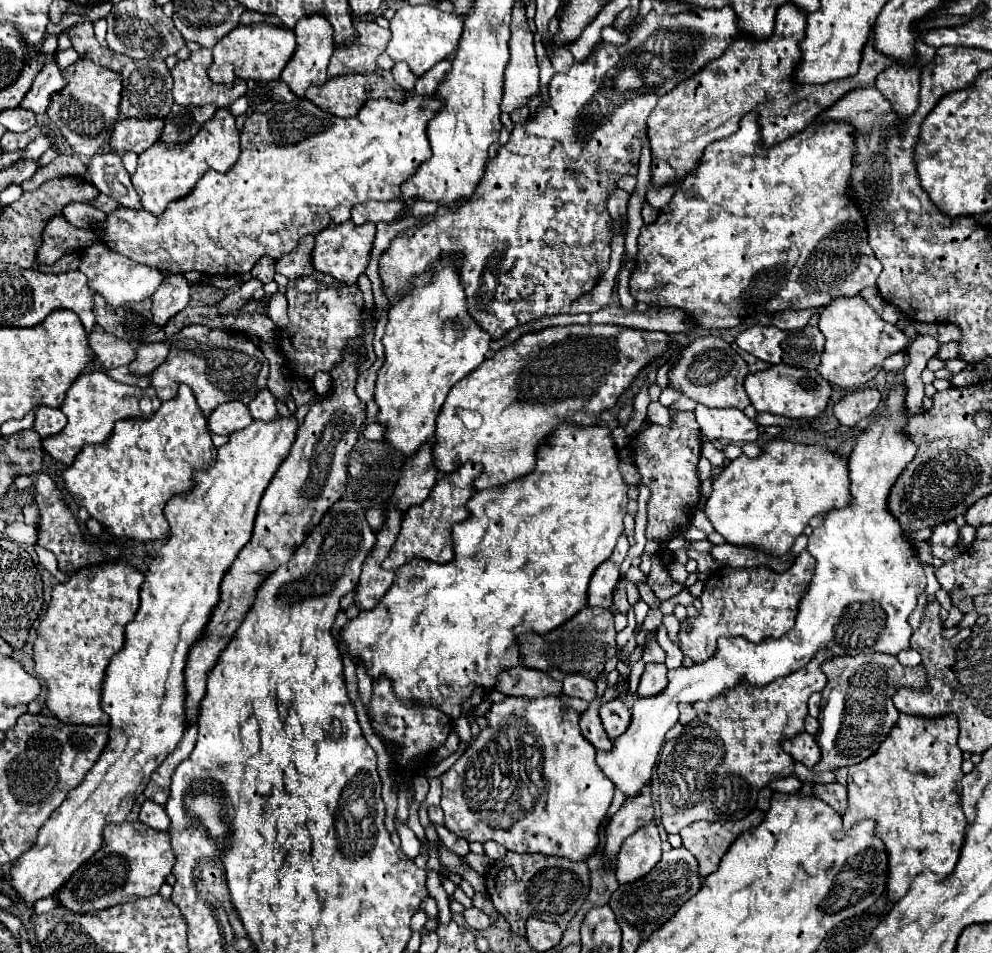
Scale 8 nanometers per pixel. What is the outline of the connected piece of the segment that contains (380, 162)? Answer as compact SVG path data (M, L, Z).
M410 90L404 102L392 102L388 98L366 100L360 112L350 118L328 114L306 98L282 102L272 106L266 114L254 112L246 118L244 130L240 132L240 158L228 172L208 170L194 188L194 194L170 202L166 212L158 218L146 210L120 206L116 212L108 214L106 222L98 224L100 236L112 250L158 270L170 268L176 274L196 270L204 276L246 274L262 256L274 260L282 258L298 246L302 236L316 236L330 220L336 224L350 220L350 210L356 204L368 200L394 200L398 196L398 186L432 154L426 124L442 108L442 102L434 96L436 94L422 96Z

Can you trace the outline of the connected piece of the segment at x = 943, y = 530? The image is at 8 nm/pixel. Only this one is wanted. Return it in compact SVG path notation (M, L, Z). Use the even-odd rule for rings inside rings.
M946 522L934 528L934 534L930 538L932 544L942 544L942 546L956 546L958 544L958 528L954 522Z

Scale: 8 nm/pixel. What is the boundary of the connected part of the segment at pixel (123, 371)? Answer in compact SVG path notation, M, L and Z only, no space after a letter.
M120 366L120 368L114 368L114 370L106 370L106 374L110 374L114 380L120 380L120 382L126 382L126 384L136 384L138 376L134 376L128 366Z

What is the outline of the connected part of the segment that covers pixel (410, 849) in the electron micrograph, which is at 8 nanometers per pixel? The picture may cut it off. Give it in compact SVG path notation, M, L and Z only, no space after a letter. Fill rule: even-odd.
M398 824L396 830L398 830L400 840L402 840L402 844L400 844L402 852L404 852L408 858L416 858L416 856L420 854L420 840L418 840L418 836L416 836L408 826L404 826L404 824Z

